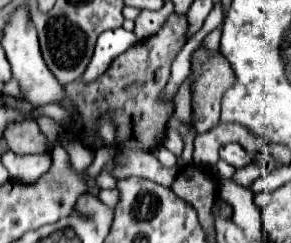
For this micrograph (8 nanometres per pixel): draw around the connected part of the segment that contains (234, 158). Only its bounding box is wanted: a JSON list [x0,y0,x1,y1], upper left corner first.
[219,142,253,168]

